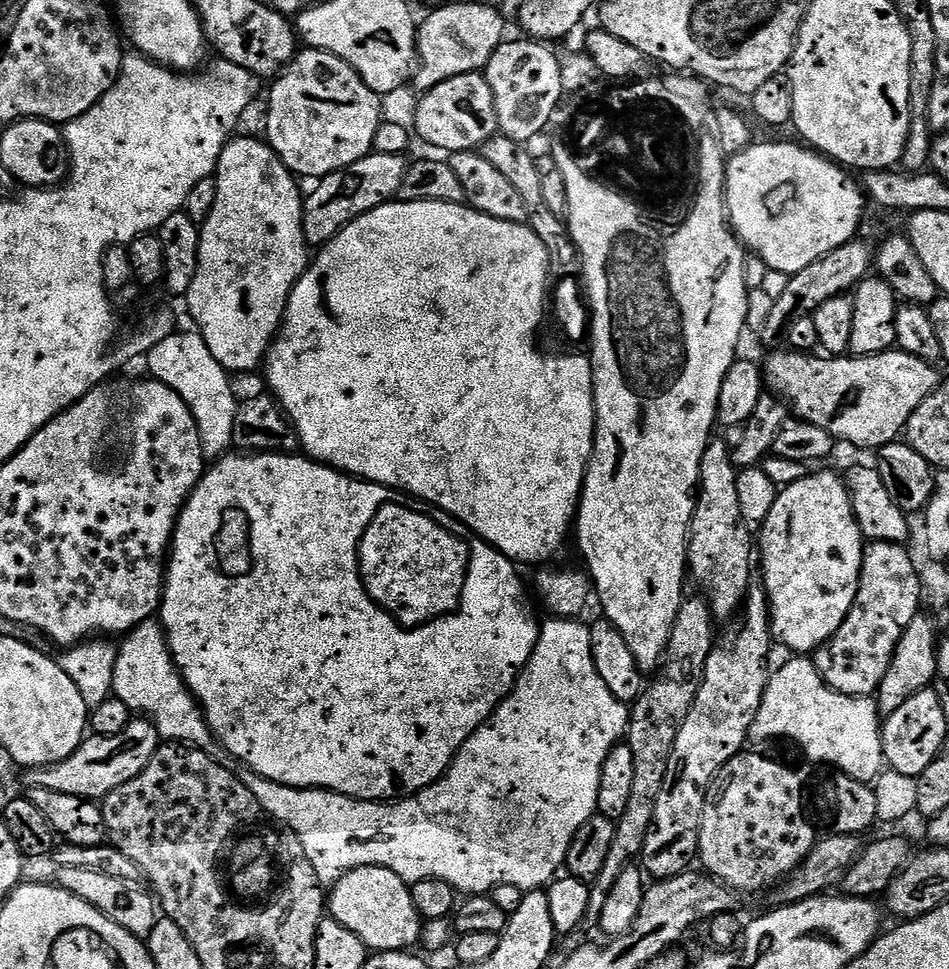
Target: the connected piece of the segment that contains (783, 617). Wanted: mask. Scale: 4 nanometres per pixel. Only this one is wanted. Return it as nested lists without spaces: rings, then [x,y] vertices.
[[[809,471],[806,478],[794,482],[790,486],[780,488],[776,493],[776,501],[773,509],[766,518],[763,528],[758,532],[758,560],[764,563],[764,581],[762,586],[768,593],[768,600],[772,610],[772,635],[777,641],[780,640],[789,648],[792,654],[812,654],[816,649],[825,647],[832,635],[835,634],[844,624],[844,619],[850,614],[850,610],[856,601],[856,592],[860,589],[860,571],[864,561],[864,550],[866,541],[860,532],[859,522],[856,520],[852,498],[848,493],[848,485],[845,477],[836,472]]]

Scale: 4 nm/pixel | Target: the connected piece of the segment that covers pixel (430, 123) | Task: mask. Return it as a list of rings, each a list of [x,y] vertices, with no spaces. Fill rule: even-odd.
[[[471,72],[470,74],[458,74],[458,78],[446,78],[446,82],[438,82],[438,86],[434,86],[430,89],[430,91],[423,93],[423,95],[421,95],[419,99],[420,105],[418,105],[416,108],[416,128],[414,124],[415,135],[419,137],[419,139],[421,136],[421,138],[424,139],[430,147],[441,148],[441,150],[444,151],[441,153],[451,154],[453,152],[471,152],[473,150],[479,150],[488,139],[490,139],[492,136],[495,136],[495,134],[497,134],[498,132],[499,118],[495,110],[494,94],[491,92],[491,88],[487,84],[486,76],[484,74],[481,74],[480,72]]]

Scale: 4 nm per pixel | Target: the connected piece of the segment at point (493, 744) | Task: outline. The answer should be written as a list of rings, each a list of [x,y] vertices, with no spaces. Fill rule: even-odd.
[[[548,618],[540,625],[540,637],[532,651],[528,664],[521,670],[516,684],[512,687],[508,697],[492,712],[482,727],[468,739],[452,759],[452,764],[444,771],[443,776],[430,786],[407,798],[397,799],[395,802],[377,802],[374,800],[355,800],[337,792],[329,792],[323,788],[291,788],[278,782],[270,782],[270,778],[262,778],[257,772],[244,770],[239,773],[240,780],[262,802],[262,806],[272,816],[273,821],[279,822],[296,835],[302,842],[304,853],[309,862],[314,866],[321,885],[331,886],[350,870],[362,866],[379,866],[389,868],[398,874],[406,883],[422,882],[422,878],[438,878],[446,882],[457,893],[468,896],[482,896],[491,893],[493,888],[502,886],[518,886],[525,892],[534,892],[543,889],[552,883],[554,877],[565,867],[570,850],[570,842],[574,834],[578,834],[580,827],[597,815],[596,803],[598,802],[598,782],[602,778],[602,762],[610,754],[610,750],[625,739],[628,730],[629,705],[618,702],[614,694],[598,678],[598,670],[594,666],[594,658],[590,650],[591,627],[576,618]]]

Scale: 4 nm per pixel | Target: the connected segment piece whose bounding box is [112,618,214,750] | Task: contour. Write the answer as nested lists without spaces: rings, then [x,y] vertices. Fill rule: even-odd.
[[[156,618],[147,620],[127,633],[123,640],[124,645],[119,645],[114,662],[112,696],[126,702],[133,714],[151,720],[156,725],[161,741],[211,749],[214,744],[212,731],[204,721],[200,703],[184,685],[184,678],[172,661],[172,649],[168,647],[164,625]]]

